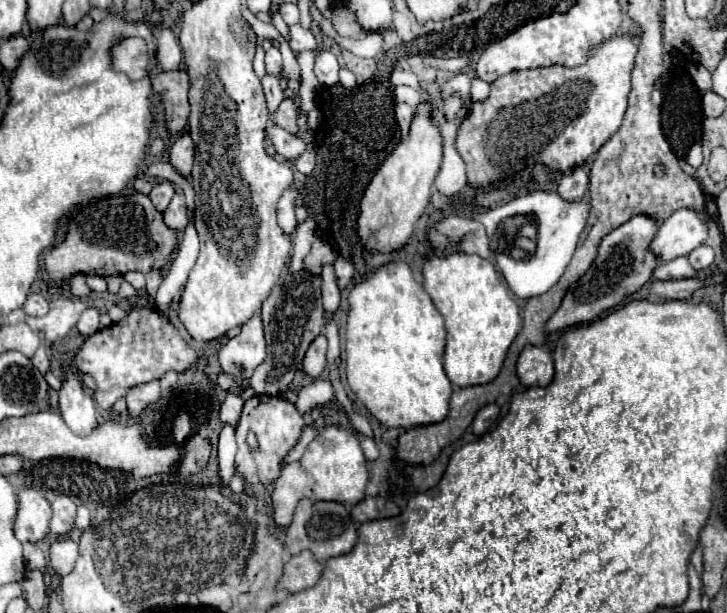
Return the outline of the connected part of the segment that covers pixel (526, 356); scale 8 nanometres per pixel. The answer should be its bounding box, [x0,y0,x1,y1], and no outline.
[517,347,553,387]

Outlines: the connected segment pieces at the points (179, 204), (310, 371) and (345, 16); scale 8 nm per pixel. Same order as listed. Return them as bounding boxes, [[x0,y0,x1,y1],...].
[[163,193,187,231],[303,335,327,377],[333,7,369,39]]

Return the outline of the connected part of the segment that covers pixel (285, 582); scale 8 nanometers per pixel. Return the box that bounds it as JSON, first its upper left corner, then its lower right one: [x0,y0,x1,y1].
[277,551,323,593]

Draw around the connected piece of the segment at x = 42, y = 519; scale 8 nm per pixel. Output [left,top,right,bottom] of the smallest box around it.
[15,489,51,543]

